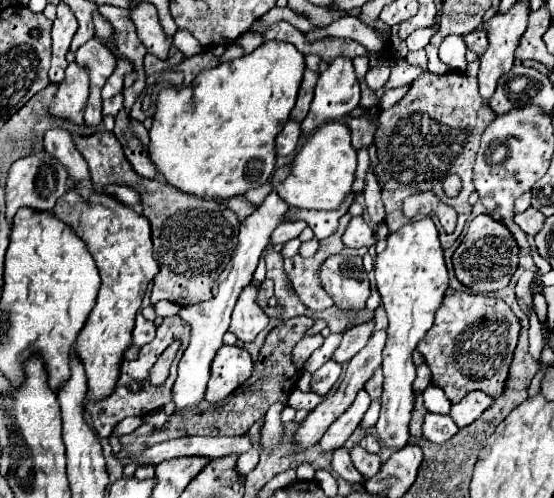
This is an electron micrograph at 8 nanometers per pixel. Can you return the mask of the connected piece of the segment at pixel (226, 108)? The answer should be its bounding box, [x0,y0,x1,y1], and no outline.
[148,41,304,203]

